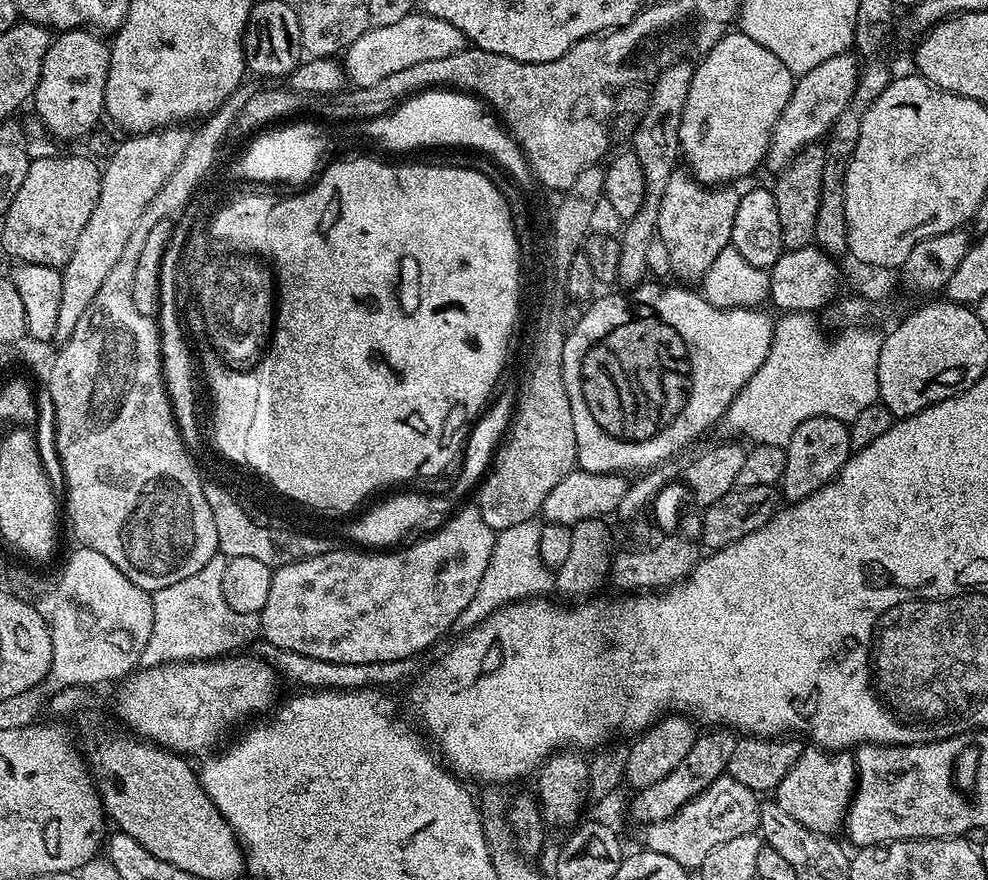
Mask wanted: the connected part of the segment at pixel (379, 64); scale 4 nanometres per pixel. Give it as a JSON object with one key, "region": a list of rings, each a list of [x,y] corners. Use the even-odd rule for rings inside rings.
{"region":[[[413,10],[406,18],[392,23],[391,26],[378,26],[378,30],[362,34],[362,38],[358,38],[358,42],[354,42],[343,53],[342,63],[347,79],[355,87],[365,88],[382,82],[382,78],[390,78],[390,74],[398,74],[398,70],[406,70],[406,66],[415,66],[418,62],[431,62],[433,58],[450,58],[450,54],[458,54],[465,47],[466,41],[458,26],[450,26],[450,22],[442,18],[434,18],[422,11]]]}

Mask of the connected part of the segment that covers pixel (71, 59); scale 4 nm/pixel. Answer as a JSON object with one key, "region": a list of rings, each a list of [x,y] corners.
{"region":[[[70,28],[61,31],[46,50],[42,74],[34,93],[34,112],[57,141],[83,141],[95,129],[92,127],[99,122],[100,116],[102,120],[105,115],[104,99],[110,48],[99,38],[101,39],[95,31]]]}

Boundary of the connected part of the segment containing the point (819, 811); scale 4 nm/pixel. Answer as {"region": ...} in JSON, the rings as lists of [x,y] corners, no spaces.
{"region":[[[815,746],[805,747],[804,753],[794,762],[794,770],[782,778],[776,787],[774,799],[790,818],[802,822],[811,832],[836,834],[845,827],[852,795],[856,793],[856,757],[851,751],[828,751]]]}

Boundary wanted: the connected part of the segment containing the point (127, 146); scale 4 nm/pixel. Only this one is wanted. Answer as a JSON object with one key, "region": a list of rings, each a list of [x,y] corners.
{"region":[[[169,126],[166,128],[156,128],[153,132],[142,132],[129,135],[128,140],[124,140],[120,145],[111,149],[106,163],[103,165],[100,174],[100,193],[98,202],[94,206],[94,214],[90,214],[90,219],[86,222],[78,243],[74,245],[74,254],[70,258],[60,273],[62,278],[62,302],[58,306],[58,326],[56,327],[55,339],[63,342],[74,334],[74,326],[78,326],[78,321],[82,314],[94,302],[94,294],[98,294],[98,289],[102,287],[102,281],[106,279],[106,274],[110,274],[110,269],[118,263],[118,258],[126,246],[126,241],[130,238],[130,233],[134,231],[134,222],[142,215],[142,210],[146,210],[147,204],[162,190],[162,182],[174,174],[178,162],[182,162],[182,154],[186,154],[186,146],[190,146],[192,132],[184,129],[184,126]]]}

